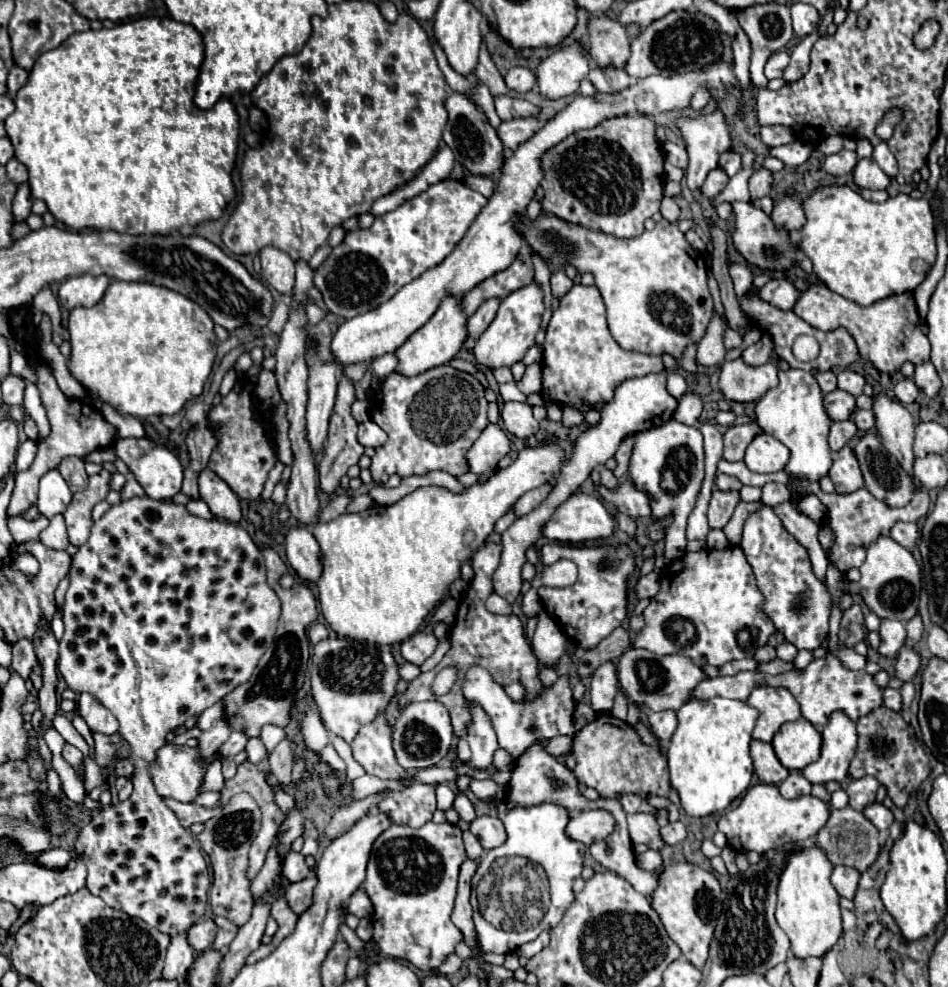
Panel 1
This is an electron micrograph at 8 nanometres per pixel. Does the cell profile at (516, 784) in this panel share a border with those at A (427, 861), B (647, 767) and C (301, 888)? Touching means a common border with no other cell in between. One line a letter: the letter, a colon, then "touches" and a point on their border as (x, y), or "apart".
A: apart
B: touches (576, 777)
C: apart

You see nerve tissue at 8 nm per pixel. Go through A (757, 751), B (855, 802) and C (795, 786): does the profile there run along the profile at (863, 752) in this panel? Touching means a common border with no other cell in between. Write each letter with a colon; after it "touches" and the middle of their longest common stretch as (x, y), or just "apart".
A: apart
B: touches (868, 775)
C: apart

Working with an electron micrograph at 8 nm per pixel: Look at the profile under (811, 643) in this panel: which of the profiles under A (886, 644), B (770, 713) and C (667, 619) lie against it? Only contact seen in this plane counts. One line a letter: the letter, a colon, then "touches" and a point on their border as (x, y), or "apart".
A: apart
B: apart
C: touches (758, 589)

